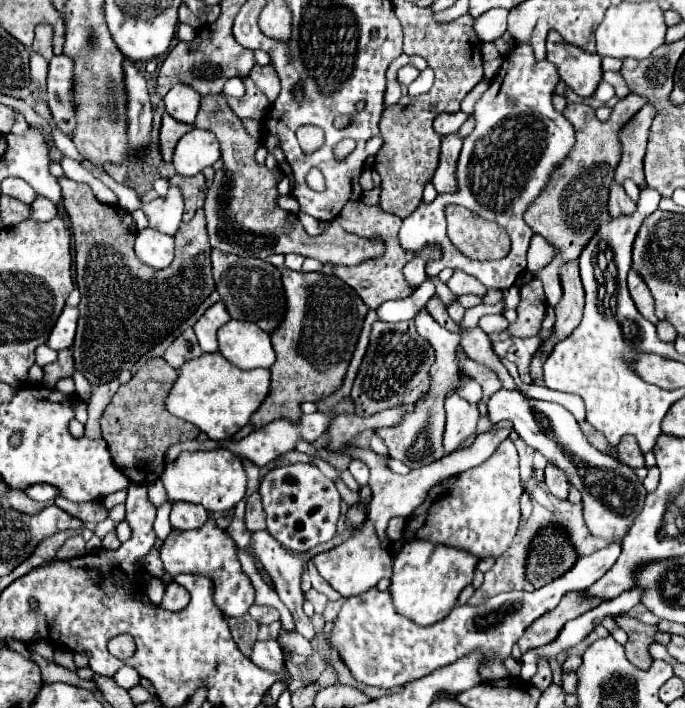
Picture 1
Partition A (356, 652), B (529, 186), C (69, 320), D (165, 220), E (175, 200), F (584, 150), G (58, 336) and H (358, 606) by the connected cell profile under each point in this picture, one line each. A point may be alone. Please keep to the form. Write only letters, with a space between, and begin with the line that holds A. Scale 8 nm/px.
A H
B
C G
D E
F

